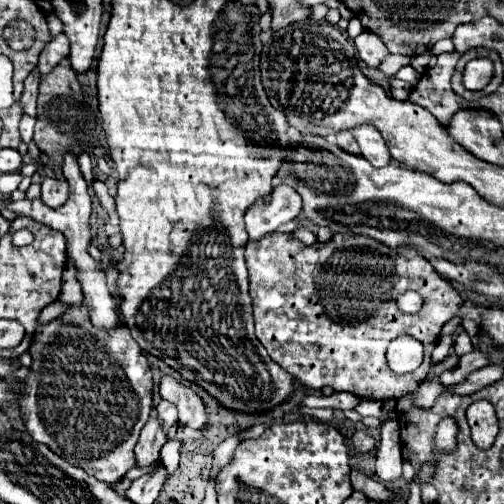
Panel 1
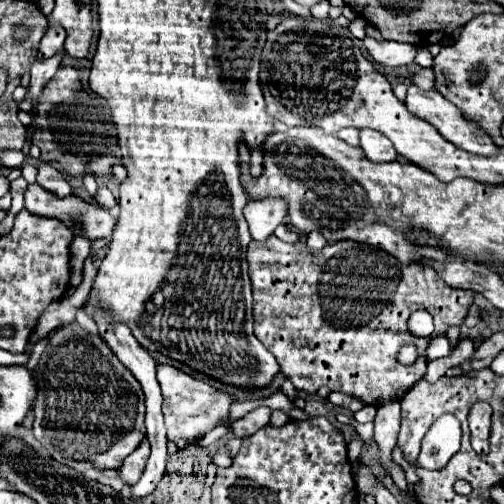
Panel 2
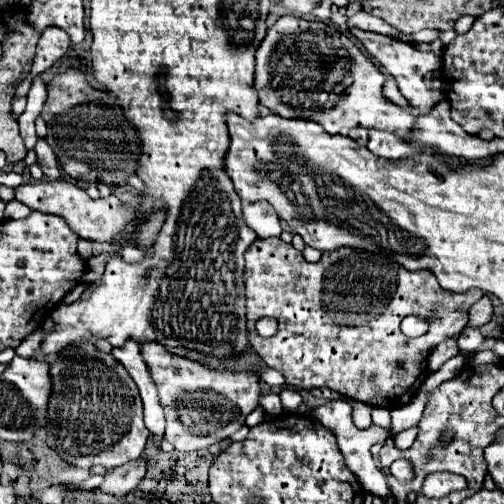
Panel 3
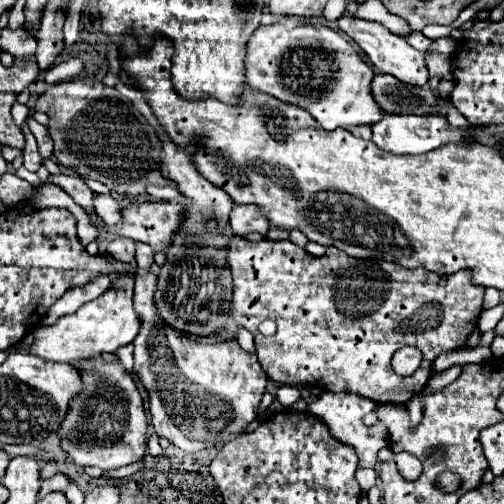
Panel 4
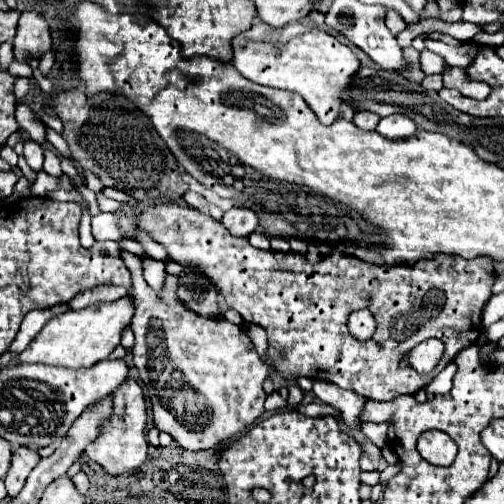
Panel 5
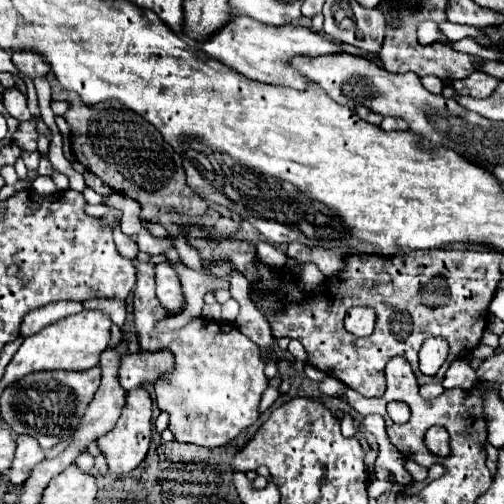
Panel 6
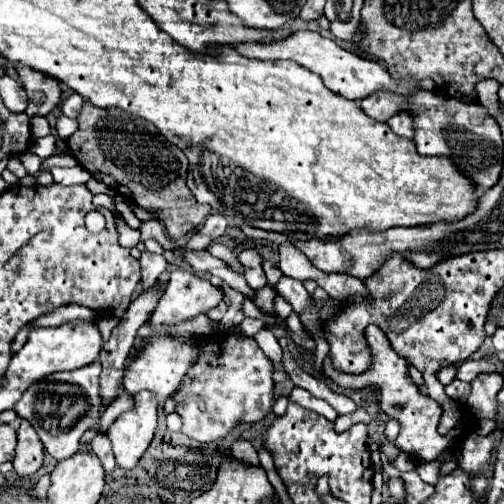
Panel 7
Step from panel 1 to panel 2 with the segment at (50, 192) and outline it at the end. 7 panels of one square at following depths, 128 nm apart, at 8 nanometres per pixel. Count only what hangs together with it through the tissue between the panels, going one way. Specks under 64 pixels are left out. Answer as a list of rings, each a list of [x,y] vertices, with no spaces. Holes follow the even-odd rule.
[[[38,160],[36,162],[38,166],[38,184],[42,188],[48,188],[50,192],[54,192],[56,196],[68,196],[72,192],[70,184],[66,182],[66,178],[50,164],[50,162],[44,162],[44,160]]]

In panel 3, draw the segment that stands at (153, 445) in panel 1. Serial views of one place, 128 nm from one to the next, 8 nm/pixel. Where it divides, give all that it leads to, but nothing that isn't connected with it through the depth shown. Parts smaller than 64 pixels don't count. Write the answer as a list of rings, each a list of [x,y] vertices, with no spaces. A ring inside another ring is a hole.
[[[140,456],[140,460],[134,460],[120,468],[108,470],[98,492],[112,494],[116,498],[124,498],[128,492],[132,492],[138,486],[144,472],[146,472],[146,456]]]

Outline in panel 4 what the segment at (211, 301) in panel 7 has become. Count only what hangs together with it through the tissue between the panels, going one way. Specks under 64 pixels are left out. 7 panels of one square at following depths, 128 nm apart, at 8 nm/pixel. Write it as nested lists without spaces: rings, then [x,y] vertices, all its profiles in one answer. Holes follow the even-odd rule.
[[[100,194],[100,196],[96,196],[94,198],[94,208],[96,208],[96,212],[98,212],[98,216],[102,216],[104,220],[106,220],[106,224],[110,226],[110,224],[118,224],[118,220],[120,220],[120,204],[118,204],[118,200],[114,200],[110,194]],[[134,242],[134,244],[136,244],[136,264],[138,264],[138,268],[148,270],[154,264],[154,250],[144,242]]]

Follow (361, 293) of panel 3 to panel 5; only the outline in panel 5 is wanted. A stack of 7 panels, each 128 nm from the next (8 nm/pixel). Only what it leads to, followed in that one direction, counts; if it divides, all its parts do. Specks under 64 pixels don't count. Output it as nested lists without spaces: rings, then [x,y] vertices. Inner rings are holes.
[[[156,204],[146,208],[138,216],[138,226],[146,230],[156,242],[164,244],[168,256],[174,262],[206,276],[224,294],[228,308],[240,312],[244,322],[256,322],[266,328],[268,358],[282,378],[290,380],[296,376],[308,376],[312,380],[326,380],[372,400],[392,400],[400,394],[414,394],[420,388],[426,388],[460,350],[478,342],[482,334],[482,308],[492,296],[494,278],[490,258],[462,260],[460,256],[440,254],[434,256],[434,260],[418,260],[416,264],[370,266],[362,274],[360,268],[356,272],[348,270],[348,274],[324,274],[324,260],[312,266],[304,258],[292,260],[294,254],[290,252],[262,252],[254,248],[248,238],[232,236],[218,220],[186,204]],[[358,308],[368,308],[378,322],[376,334],[366,342],[360,342],[346,332],[348,314]],[[428,338],[440,338],[446,344],[444,358],[436,370],[430,374],[418,374],[412,366],[398,368],[398,362],[414,346]]]

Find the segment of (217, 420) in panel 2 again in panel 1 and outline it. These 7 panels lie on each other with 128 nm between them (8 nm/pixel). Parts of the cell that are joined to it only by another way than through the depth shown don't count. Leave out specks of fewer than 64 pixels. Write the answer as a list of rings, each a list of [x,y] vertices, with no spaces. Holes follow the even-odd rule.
[[[164,376],[160,380],[160,396],[178,408],[178,422],[182,426],[198,430],[206,424],[206,404],[190,386],[178,382],[172,376]]]

